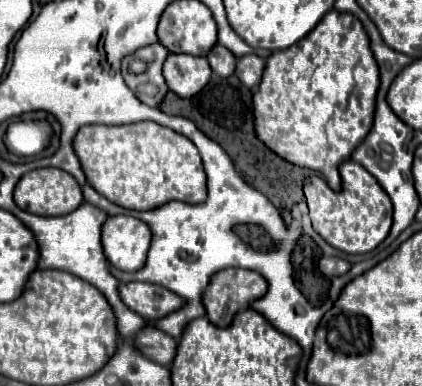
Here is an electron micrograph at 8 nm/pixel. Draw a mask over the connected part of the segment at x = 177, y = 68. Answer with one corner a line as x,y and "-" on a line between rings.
170,54
164,62
164,78
172,92
180,98
192,98
210,82
212,68
206,58
190,54

